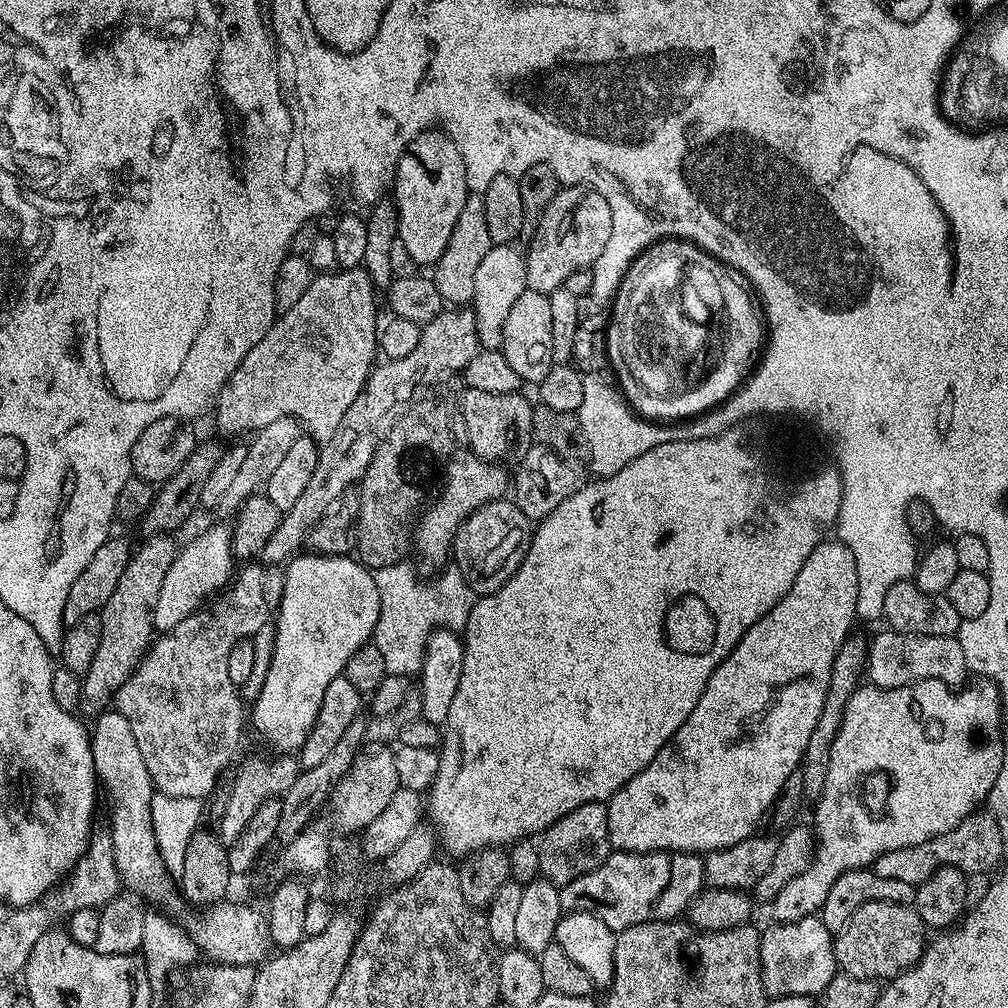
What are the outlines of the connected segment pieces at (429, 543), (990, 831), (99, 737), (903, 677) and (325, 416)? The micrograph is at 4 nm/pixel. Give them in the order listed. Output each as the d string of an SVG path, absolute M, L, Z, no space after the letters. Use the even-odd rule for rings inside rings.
M471 454L457 455L447 465L448 481L444 489L423 509L418 523L414 528L414 552L420 555L420 560L428 568L440 570L449 563L452 551L452 540L462 526L462 522L471 512L478 510L483 504L491 500L499 500L509 491L510 476L499 464L492 464L489 460L480 460Z
M977 810L962 821L950 834L942 834L938 838L930 838L918 846L906 846L902 850L890 850L890 854L882 854L870 865L872 872L881 878L894 878L897 882L910 882L917 885L926 882L934 870L954 866L966 874L972 872L988 872L1005 855L1002 850L1002 830L998 830L998 822L987 811Z
M106 710L97 716L92 726L90 739L94 754L97 779L110 789L112 796L112 812L110 814L110 833L108 839L112 844L115 866L121 883L127 891L137 897L148 898L160 902L162 906L172 898L174 886L165 880L168 871L158 854L157 840L154 838L153 818L150 804L155 796L155 788L142 750L135 741L134 730L130 722L120 712Z
M883 631L871 637L868 645L866 676L876 687L897 688L920 680L941 680L949 686L960 686L969 679L962 643L956 636L907 636L901 632Z
M363 267L345 268L313 278L302 298L290 310L279 313L262 342L242 358L234 374L230 374L222 386L214 405L217 430L228 436L236 436L239 432L255 434L275 419L290 416L300 422L303 431L313 440L332 440L342 422L342 414L346 414L350 402L358 398L378 356L376 295L377 289Z

